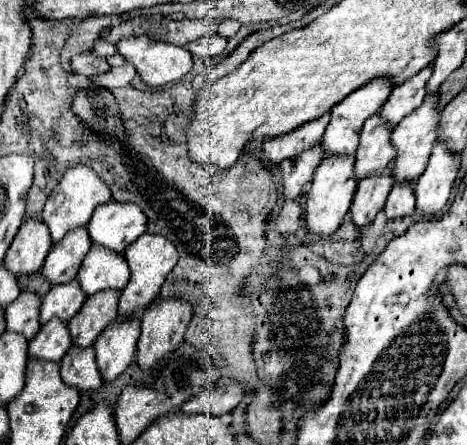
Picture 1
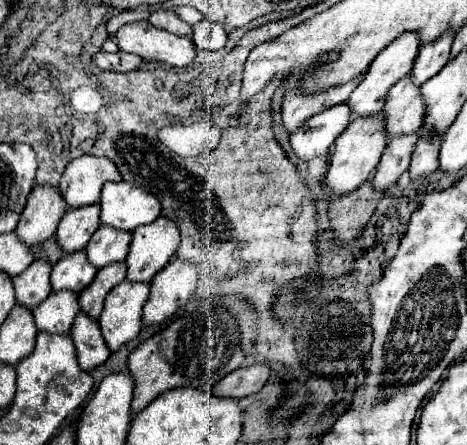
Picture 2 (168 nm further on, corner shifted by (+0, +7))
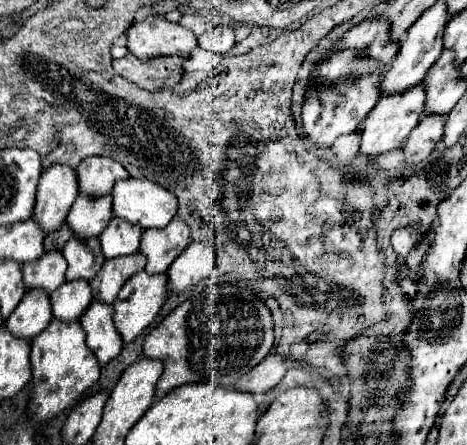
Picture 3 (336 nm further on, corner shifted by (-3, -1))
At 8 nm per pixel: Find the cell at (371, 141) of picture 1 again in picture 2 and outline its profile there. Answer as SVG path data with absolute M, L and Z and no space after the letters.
M406 74L398 84L394 84L384 100L384 120L388 138L418 132L424 122L424 102L420 96L420 88L412 84Z

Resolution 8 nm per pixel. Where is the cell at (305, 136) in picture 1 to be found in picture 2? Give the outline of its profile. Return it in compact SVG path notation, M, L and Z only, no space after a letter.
M358 76L356 80L350 80L348 84L330 88L326 92L318 92L314 96L300 96L300 92L288 90L284 94L284 102L282 102L282 124L286 128L286 132L296 132L296 128L300 128L300 124L304 124L304 120L312 118L318 112L324 112L336 104L344 104L348 100L348 96L352 94L352 90L356 88L356 84L360 84L364 76Z

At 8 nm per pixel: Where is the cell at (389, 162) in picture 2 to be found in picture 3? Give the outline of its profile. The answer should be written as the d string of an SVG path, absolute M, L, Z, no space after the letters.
M423 116L417 128L409 134L403 150L405 150L405 162L417 164L423 162L435 148L435 144L443 138L443 120L447 116Z

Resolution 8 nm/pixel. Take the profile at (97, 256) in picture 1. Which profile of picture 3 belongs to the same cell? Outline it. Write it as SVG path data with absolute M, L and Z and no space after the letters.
M113 218L99 236L105 258L117 258L117 256L127 256L137 252L141 232L143 228L135 224L127 224L127 220Z

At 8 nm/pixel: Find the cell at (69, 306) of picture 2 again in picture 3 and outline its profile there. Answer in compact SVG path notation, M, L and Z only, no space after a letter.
M67 280L51 292L53 316L59 320L77 320L91 304L91 286L85 280Z

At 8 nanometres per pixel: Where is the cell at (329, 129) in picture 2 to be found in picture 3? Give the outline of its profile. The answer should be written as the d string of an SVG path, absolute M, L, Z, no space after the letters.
M353 48L339 50L339 52L327 50L323 54L323 58L317 62L317 66L311 70L311 80L315 86L309 90L309 94L305 96L305 102L303 102L303 130L305 130L307 138L315 144L329 146L339 136L357 130L359 124L367 118L367 112L371 112L371 108L381 98L375 84L379 84L379 76L383 76L383 72L387 68L389 68L389 64L375 64L375 60L371 60L367 54L355 52Z

